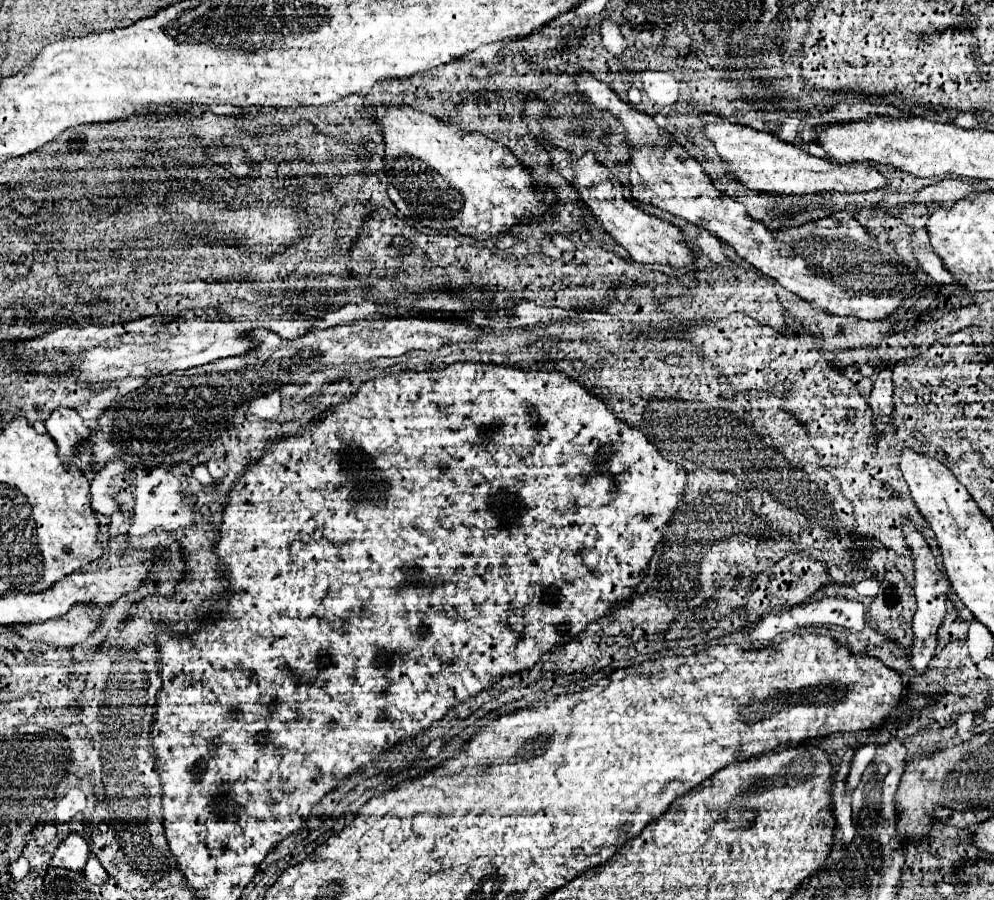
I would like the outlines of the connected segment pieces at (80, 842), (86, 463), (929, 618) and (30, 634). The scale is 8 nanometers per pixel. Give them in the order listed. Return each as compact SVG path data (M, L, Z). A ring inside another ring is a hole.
M69 834L69 838L53 854L53 866L67 868L73 872L83 872L87 860L89 860L89 846L79 834Z
M59 408L45 420L47 434L57 442L59 458L65 466L75 464L81 472L97 472L99 466L93 464L93 450L79 448L83 444L91 430L83 424L83 418L75 410Z
M901 518L903 524L903 534L905 534L905 542L909 546L909 550L913 552L913 566L915 566L915 600L917 600L917 612L913 618L913 644L911 644L911 652L909 652L909 660L911 660L911 668L915 670L915 674L925 674L929 660L935 654L935 640L937 640L937 628L941 626L943 618L945 618L945 600L947 600L947 590L949 590L949 580L945 578L945 574L937 568L935 556L931 554L931 548L927 544L927 540L919 534L919 530L915 528L915 524L907 518Z
M79 602L65 616L45 620L45 622L11 624L9 628L17 636L31 640L31 642L43 642L49 646L71 648L75 644L85 642L87 636L93 634L101 626L101 622L103 622L101 606Z

